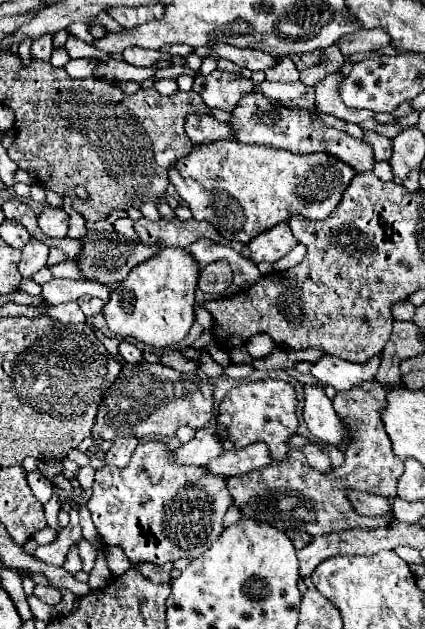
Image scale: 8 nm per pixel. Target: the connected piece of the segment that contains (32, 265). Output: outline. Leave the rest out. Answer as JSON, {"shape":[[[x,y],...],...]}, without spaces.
{"shape":[[[30,237],[30,241],[22,247],[22,261],[18,263],[18,271],[22,273],[22,277],[32,277],[36,271],[46,267],[46,259],[48,247],[36,237]]]}

